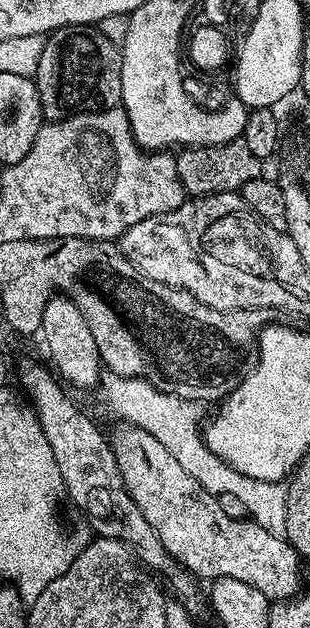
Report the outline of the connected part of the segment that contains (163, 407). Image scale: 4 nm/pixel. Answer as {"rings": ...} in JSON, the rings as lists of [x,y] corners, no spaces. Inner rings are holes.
{"rings":[[[113,373],[102,379],[102,390],[104,404],[119,420],[128,426],[145,428],[149,436],[157,436],[157,441],[175,457],[181,468],[185,468],[185,472],[189,472],[189,476],[193,476],[193,480],[197,480],[197,484],[201,484],[201,488],[216,496],[221,493],[235,495],[241,500],[241,507],[247,510],[250,521],[265,528],[272,536],[287,537],[287,511],[283,508],[287,503],[287,486],[283,482],[253,480],[212,454],[201,437],[200,403],[186,402],[184,398],[161,392],[143,378],[122,378]]]}

